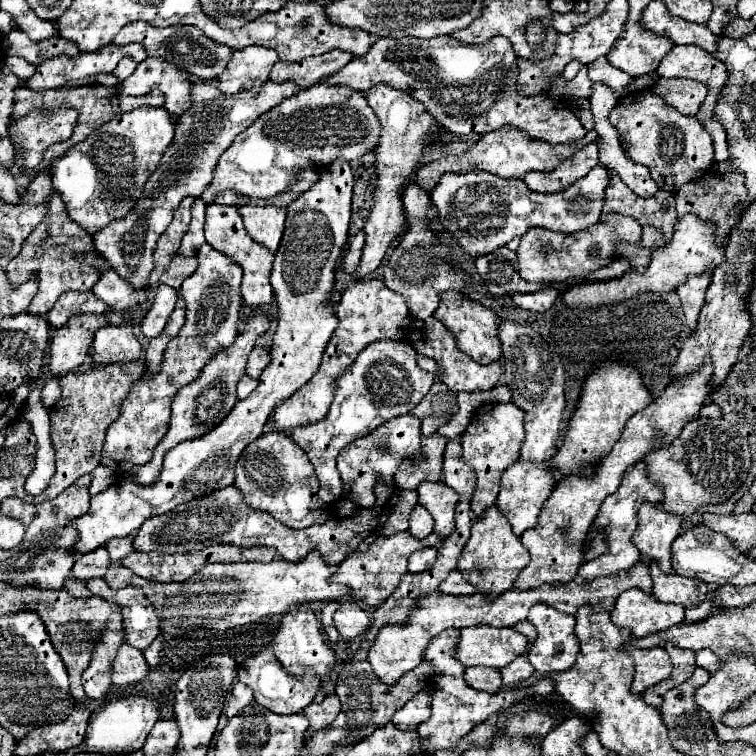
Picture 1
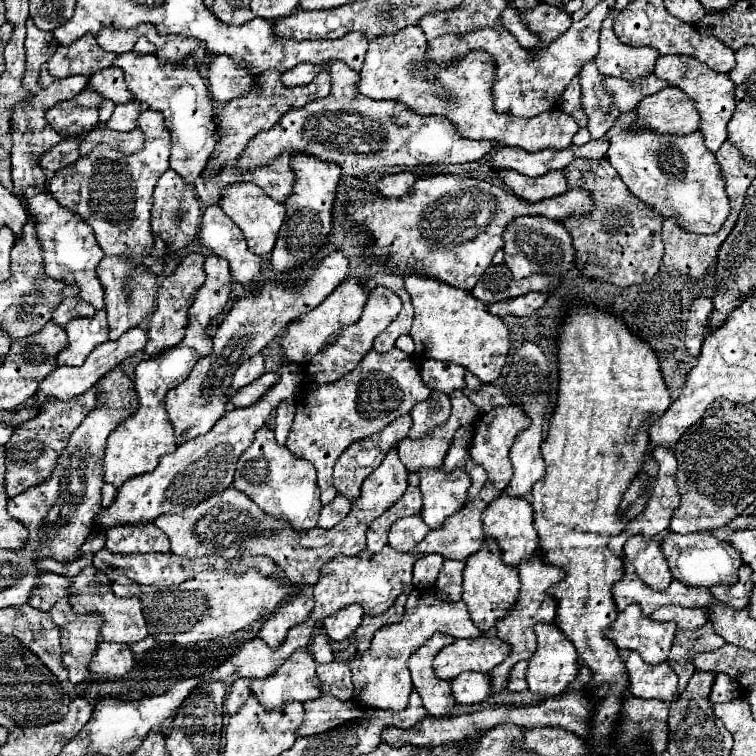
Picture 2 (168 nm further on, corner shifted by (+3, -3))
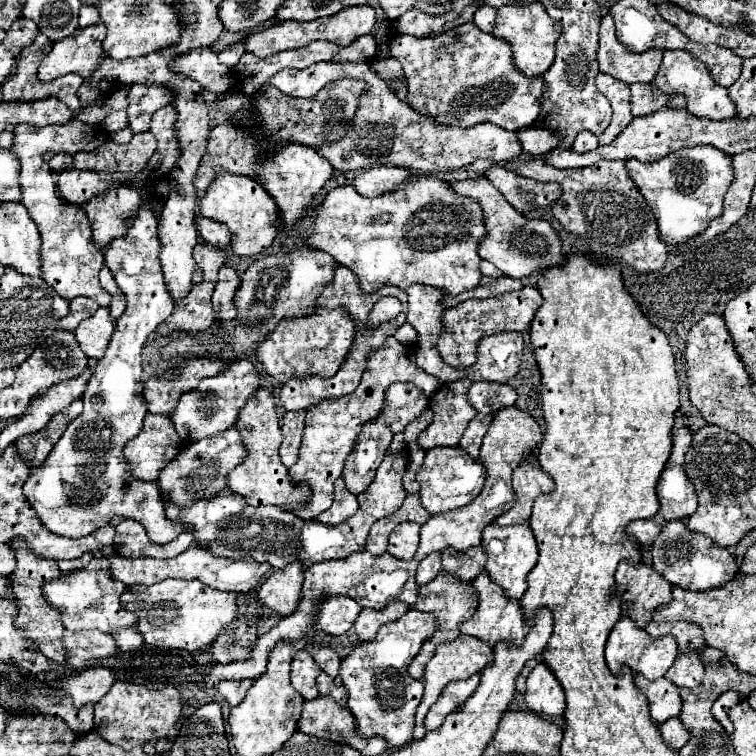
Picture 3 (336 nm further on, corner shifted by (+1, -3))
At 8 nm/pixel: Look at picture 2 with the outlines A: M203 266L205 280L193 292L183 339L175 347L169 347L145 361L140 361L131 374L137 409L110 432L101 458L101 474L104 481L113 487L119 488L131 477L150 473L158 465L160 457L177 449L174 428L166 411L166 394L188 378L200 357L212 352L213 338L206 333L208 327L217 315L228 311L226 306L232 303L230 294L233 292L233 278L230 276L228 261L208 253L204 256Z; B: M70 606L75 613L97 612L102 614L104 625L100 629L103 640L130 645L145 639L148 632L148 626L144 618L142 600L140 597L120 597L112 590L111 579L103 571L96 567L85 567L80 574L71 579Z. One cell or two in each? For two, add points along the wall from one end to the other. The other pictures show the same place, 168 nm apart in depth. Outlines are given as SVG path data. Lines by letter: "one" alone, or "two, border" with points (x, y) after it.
A: one
B: one

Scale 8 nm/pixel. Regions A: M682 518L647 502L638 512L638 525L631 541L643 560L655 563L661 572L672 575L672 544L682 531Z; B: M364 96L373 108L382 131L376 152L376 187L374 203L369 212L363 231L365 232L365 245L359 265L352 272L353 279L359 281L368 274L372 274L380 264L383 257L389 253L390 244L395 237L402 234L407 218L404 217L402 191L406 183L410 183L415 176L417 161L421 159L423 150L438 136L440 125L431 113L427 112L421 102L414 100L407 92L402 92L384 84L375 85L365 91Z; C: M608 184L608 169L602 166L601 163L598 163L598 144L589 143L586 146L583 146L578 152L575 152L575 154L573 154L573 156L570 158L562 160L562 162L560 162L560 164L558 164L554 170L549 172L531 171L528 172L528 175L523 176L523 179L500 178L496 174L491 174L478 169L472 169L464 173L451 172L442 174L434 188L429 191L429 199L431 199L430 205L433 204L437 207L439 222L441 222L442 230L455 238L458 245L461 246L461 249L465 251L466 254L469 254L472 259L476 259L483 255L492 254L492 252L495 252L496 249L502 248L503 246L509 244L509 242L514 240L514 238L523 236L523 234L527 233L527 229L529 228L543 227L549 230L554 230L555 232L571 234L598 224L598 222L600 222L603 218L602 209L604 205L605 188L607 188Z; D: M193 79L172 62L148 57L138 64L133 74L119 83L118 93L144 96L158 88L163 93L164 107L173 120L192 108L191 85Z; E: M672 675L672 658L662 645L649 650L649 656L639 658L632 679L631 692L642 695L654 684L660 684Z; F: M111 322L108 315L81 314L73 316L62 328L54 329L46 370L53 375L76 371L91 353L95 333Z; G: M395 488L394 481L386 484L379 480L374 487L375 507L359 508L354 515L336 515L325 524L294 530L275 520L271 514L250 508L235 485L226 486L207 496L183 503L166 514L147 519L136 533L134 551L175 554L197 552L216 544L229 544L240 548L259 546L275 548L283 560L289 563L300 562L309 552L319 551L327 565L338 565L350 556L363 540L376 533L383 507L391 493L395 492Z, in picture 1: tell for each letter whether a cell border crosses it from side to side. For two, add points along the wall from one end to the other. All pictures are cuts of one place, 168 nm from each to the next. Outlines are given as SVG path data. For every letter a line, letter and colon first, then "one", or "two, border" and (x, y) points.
A: one
B: one
C: two, border (598, 163), (561, 191), (549, 193), (533, 191), (522, 181), (523, 179)
D: one
E: one
F: one
G: one

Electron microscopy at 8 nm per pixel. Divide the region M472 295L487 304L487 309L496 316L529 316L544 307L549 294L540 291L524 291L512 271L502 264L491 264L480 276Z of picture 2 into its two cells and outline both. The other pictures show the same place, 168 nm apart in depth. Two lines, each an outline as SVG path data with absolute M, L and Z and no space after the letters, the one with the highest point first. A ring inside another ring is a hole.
M502 263L489 265L471 289L471 293L484 304L492 304L526 295L528 291L522 289L522 283L516 281L512 276L512 271Z
M532 291L526 295L519 295L506 301L498 301L487 304L487 309L496 316L529 316L544 307L549 294L540 291Z

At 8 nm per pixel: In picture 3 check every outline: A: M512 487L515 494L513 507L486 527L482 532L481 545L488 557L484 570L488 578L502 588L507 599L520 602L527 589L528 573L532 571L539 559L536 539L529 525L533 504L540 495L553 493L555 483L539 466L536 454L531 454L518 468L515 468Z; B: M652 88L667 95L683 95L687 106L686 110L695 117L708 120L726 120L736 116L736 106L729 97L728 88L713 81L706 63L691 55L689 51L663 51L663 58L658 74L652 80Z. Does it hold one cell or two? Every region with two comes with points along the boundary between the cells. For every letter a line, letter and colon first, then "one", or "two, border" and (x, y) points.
A: two, border (494, 522), (499, 525), (515, 525), (519, 522), (528, 522)
B: one

